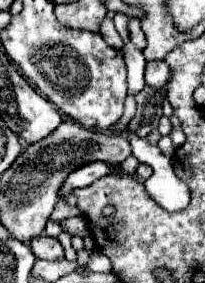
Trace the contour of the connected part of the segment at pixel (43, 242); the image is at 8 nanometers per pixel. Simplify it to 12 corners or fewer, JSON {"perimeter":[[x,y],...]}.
{"perimeter":[[39,236],[29,242],[41,260],[63,260],[57,238]]}

